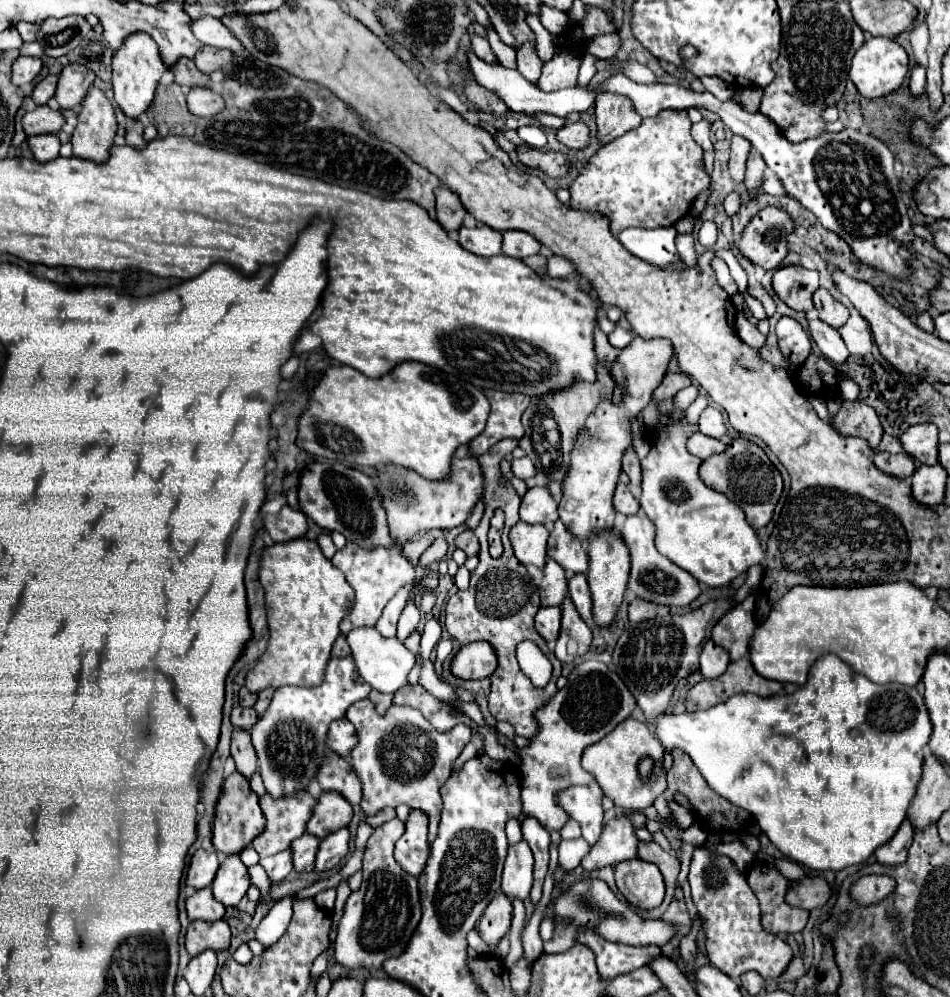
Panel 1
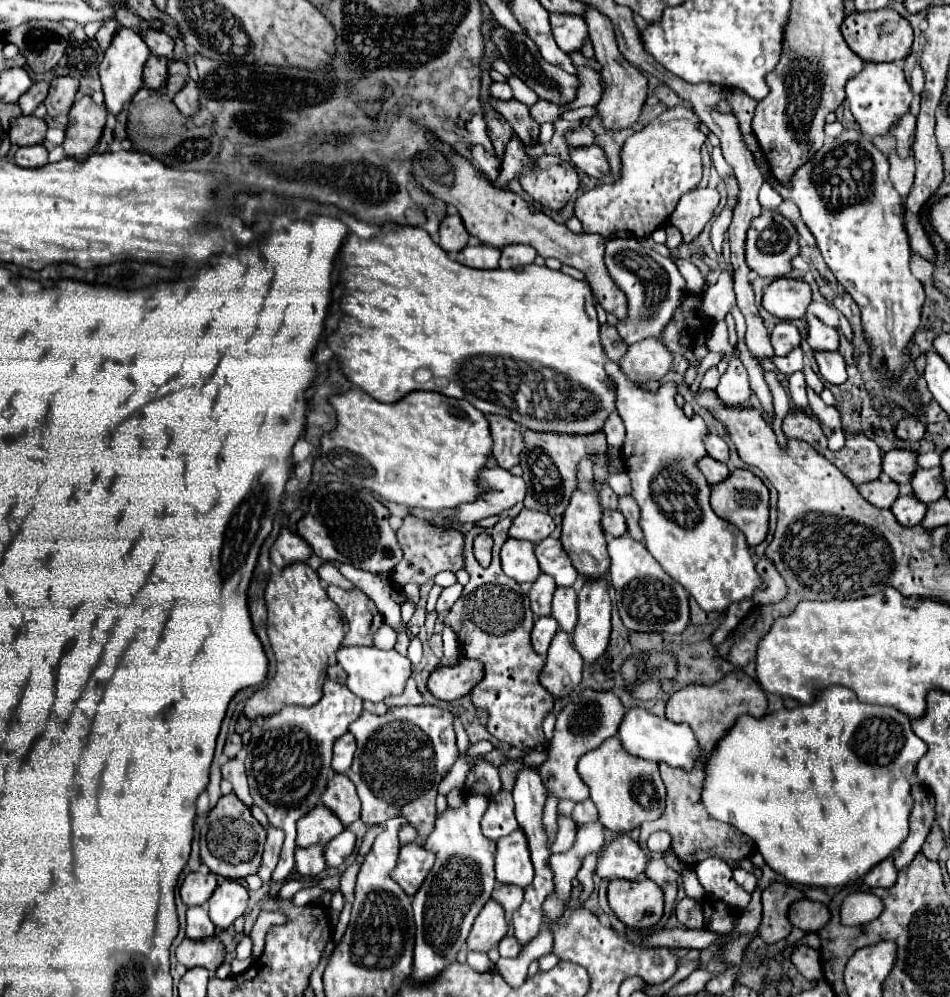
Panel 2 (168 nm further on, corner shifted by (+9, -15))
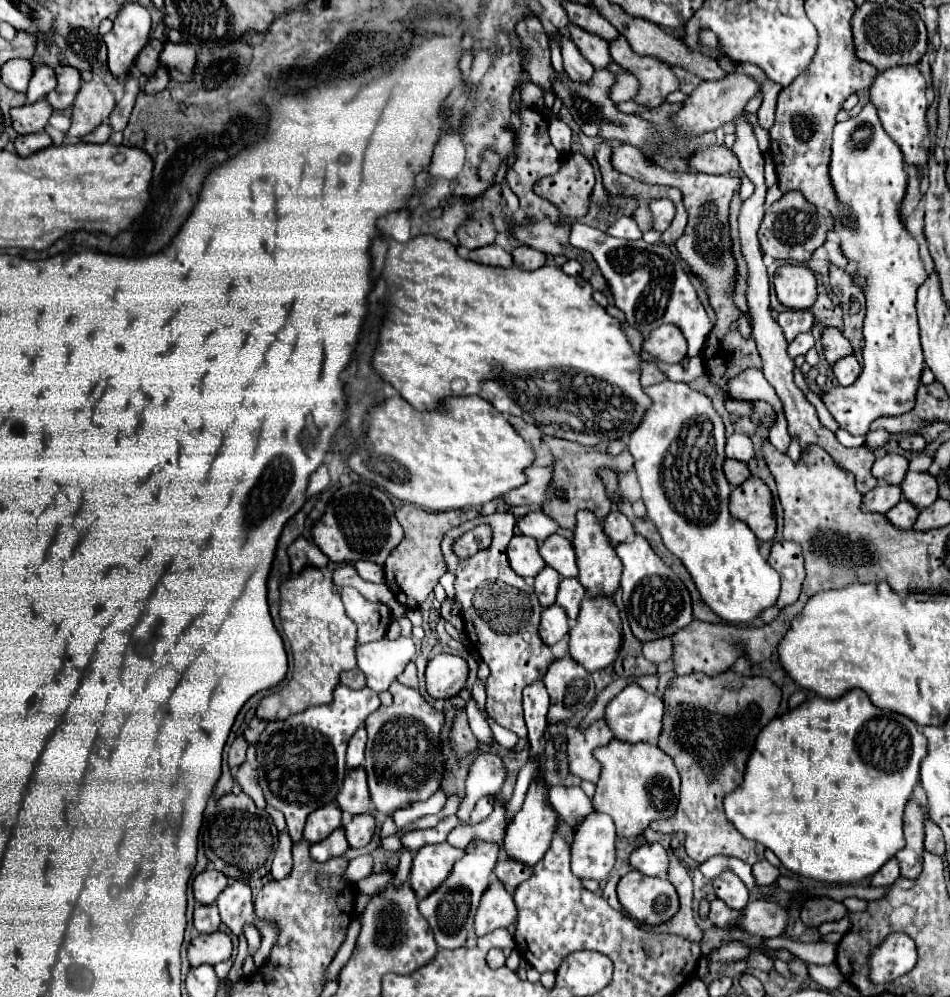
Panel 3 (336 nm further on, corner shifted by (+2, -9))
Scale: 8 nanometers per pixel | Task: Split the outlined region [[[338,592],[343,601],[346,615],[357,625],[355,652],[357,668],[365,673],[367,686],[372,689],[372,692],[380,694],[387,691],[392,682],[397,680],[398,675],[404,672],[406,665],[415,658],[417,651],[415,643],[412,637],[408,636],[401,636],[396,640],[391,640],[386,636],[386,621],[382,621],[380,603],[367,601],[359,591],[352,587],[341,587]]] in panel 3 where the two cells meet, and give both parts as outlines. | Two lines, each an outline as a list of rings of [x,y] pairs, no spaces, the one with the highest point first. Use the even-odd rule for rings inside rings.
[[[352,587],[338,589],[345,613],[357,625],[357,644],[367,644],[386,636],[386,621],[380,615],[380,603],[367,601]]]
[[[384,636],[371,643],[357,644],[357,668],[365,673],[368,688],[380,694],[404,672],[406,665],[415,658],[416,651],[412,637],[391,640]]]

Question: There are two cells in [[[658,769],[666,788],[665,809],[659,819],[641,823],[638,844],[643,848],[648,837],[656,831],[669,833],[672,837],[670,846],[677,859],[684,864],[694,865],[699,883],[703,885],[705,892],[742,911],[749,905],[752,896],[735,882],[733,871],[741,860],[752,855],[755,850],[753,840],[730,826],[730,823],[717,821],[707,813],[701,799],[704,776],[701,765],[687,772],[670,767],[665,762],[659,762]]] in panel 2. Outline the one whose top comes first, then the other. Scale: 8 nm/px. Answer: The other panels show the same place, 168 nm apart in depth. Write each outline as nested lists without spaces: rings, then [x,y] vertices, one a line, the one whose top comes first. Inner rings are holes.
[[[659,762],[658,769],[666,788],[665,809],[659,819],[641,823],[641,834],[638,840],[640,847],[643,848],[652,833],[664,831],[672,837],[670,846],[677,859],[684,864],[696,865],[702,859],[718,857],[727,862],[731,868],[737,868],[741,860],[752,855],[755,846],[750,837],[744,835],[737,828],[730,826],[730,823],[717,821],[707,813],[701,799],[704,776],[701,765],[687,772],[683,769],[670,767],[665,762]]]
[[[718,857],[702,859],[693,866],[699,883],[708,895],[742,911],[751,902],[751,894],[733,879],[734,868]]]

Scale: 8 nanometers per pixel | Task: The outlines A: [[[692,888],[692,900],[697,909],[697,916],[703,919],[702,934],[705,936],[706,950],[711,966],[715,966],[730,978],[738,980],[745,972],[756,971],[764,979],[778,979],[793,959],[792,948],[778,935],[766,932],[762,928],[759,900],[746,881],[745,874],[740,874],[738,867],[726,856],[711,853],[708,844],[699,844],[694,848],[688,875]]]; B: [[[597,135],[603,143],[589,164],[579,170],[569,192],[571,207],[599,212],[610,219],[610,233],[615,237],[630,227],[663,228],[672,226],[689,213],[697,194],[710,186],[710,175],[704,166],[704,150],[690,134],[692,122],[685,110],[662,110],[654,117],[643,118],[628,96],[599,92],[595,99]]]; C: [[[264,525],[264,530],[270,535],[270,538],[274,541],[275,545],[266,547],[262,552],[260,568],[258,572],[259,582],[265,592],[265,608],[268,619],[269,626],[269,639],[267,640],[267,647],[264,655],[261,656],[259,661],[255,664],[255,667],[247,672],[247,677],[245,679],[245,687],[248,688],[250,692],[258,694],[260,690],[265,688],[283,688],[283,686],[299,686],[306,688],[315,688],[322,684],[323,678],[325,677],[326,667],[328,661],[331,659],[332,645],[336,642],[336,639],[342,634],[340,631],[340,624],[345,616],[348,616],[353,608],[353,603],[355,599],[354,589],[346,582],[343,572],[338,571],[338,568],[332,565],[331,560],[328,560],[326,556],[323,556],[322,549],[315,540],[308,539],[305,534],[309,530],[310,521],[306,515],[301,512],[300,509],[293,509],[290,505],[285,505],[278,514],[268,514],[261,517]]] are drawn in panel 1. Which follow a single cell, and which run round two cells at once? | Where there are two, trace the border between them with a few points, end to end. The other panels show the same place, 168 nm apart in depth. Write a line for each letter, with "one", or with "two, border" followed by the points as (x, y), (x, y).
A: one
B: two, border (643, 118), (636, 127), (628, 129), (603, 145)
C: two, border (304, 537), (289, 540), (275, 543)

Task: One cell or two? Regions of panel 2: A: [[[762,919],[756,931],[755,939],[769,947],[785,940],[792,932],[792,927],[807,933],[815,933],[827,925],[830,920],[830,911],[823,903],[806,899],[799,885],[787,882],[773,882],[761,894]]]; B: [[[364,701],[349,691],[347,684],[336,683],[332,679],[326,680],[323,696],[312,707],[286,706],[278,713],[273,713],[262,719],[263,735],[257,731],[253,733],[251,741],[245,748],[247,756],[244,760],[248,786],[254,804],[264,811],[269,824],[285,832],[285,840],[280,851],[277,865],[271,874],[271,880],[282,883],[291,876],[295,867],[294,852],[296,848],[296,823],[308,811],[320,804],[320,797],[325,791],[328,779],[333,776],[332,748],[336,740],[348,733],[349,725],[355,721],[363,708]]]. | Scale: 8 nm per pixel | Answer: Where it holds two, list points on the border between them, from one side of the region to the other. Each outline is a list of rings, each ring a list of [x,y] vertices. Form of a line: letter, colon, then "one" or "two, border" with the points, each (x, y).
A: two, border (803, 898), (797, 899), (787, 910), (787, 918), (792, 926)
B: one

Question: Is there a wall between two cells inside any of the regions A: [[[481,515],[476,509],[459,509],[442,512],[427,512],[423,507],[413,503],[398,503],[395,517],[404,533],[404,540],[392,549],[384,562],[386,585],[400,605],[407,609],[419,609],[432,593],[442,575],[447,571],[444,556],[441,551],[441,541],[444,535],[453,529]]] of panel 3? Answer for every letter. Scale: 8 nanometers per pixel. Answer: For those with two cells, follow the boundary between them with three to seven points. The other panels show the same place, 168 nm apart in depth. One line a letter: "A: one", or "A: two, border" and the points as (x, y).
A: one

